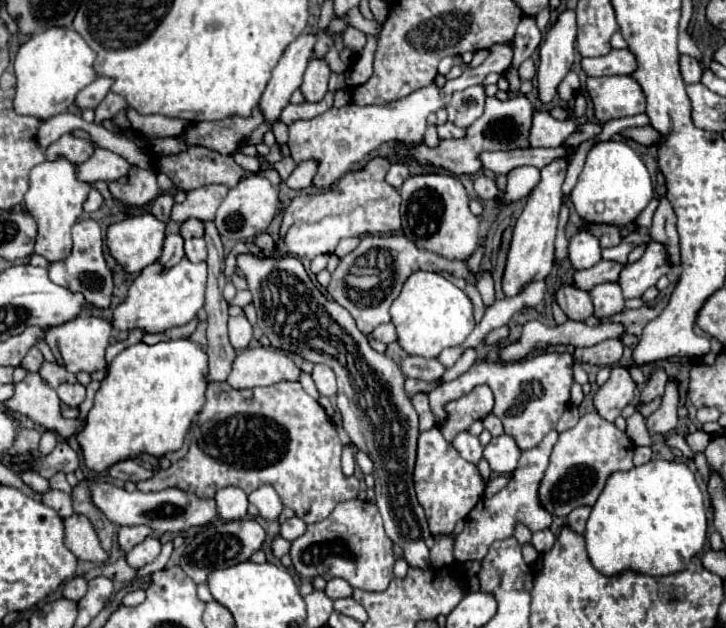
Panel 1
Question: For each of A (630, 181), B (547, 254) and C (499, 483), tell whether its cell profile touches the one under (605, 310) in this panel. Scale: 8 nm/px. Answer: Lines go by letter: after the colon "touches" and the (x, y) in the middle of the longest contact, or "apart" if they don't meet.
A: apart
B: apart
C: apart

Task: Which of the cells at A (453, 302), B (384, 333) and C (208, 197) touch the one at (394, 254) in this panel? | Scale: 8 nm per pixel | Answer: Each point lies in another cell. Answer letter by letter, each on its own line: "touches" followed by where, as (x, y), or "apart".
A: touches (403, 285)
B: touches (377, 325)
C: apart

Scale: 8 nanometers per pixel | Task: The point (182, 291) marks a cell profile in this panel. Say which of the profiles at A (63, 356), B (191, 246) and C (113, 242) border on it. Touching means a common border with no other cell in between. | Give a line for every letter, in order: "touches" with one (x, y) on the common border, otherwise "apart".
A: touches (112, 326)
B: touches (193, 262)
C: touches (145, 267)

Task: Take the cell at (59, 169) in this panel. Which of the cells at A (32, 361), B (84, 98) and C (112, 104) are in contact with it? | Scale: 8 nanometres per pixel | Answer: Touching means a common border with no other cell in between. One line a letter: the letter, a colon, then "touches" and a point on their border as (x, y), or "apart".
A: apart
B: apart
C: apart

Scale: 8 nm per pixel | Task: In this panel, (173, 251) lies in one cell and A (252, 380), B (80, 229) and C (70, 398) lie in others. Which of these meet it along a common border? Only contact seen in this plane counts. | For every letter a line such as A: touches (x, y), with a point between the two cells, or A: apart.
A: apart
B: apart
C: apart

